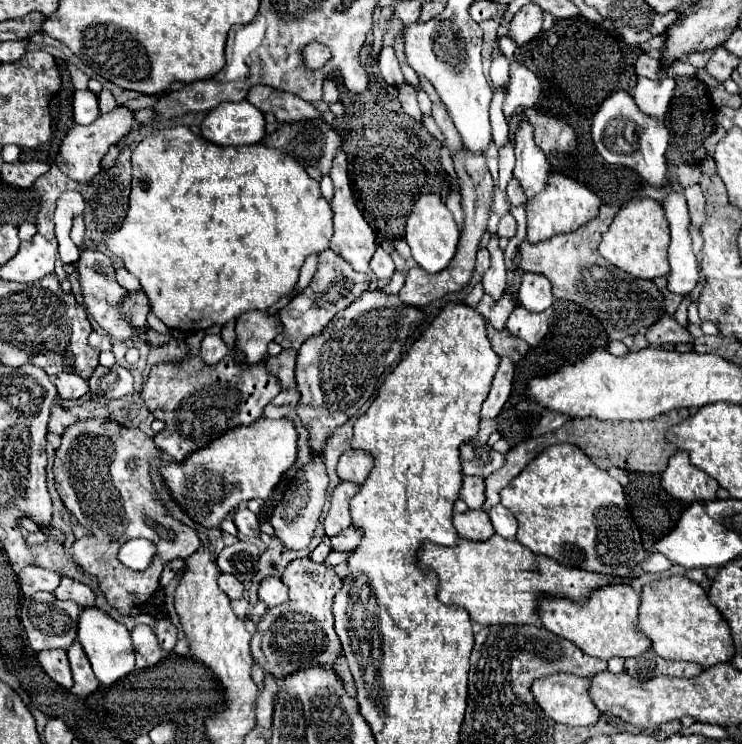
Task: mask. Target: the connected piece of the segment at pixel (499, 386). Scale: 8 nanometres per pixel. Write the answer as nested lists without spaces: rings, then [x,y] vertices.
[[[502,357],[500,367],[494,375],[488,399],[482,405],[482,419],[492,419],[500,413],[500,409],[504,407],[504,403],[510,397],[512,391],[512,379],[514,379],[514,363],[508,357]]]

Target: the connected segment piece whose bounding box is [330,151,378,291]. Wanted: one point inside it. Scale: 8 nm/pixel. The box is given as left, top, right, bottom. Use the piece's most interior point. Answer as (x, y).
(353, 239)

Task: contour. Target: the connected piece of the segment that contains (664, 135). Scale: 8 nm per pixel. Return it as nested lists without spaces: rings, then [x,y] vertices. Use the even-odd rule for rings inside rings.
[[[626,91],[610,95],[594,115],[592,141],[598,153],[614,165],[624,165],[638,171],[650,185],[666,185],[666,159],[664,153],[670,143],[670,133],[664,121],[650,117],[634,105],[634,97]]]

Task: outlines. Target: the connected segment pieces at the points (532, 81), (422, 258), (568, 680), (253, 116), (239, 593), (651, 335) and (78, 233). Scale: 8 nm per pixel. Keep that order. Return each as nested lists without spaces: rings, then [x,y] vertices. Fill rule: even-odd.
[[[510,61],[508,95],[504,101],[504,115],[510,117],[520,105],[536,105],[542,97],[540,79],[522,63]]]
[[[430,193],[430,195],[422,195],[416,203],[414,203],[414,211],[406,221],[406,241],[412,249],[412,257],[414,261],[426,269],[428,273],[438,273],[442,269],[448,267],[448,263],[452,261],[456,247],[458,247],[458,239],[460,239],[460,231],[454,223],[452,213],[448,211],[448,207],[444,205],[444,201]]]
[[[554,673],[532,681],[532,695],[538,707],[554,721],[568,727],[594,725],[600,711],[592,705],[588,693],[588,681],[578,675]]]
[[[224,101],[204,117],[200,129],[210,143],[238,147],[258,143],[264,137],[264,125],[264,115],[248,101]]]
[[[222,573],[218,579],[218,585],[230,599],[242,599],[244,597],[244,585],[234,575]]]
[[[668,315],[662,317],[662,319],[658,321],[658,325],[650,327],[648,333],[646,333],[646,341],[648,341],[650,347],[660,347],[660,345],[664,345],[664,343],[674,343],[674,345],[678,345],[678,343],[688,343],[690,339],[692,339],[692,335],[690,335],[686,329],[682,329],[682,327],[680,327],[674,319],[670,319]]]
[[[76,215],[74,217],[74,225],[72,225],[72,241],[76,243],[76,247],[80,251],[84,251],[84,231],[86,231],[84,215]]]

